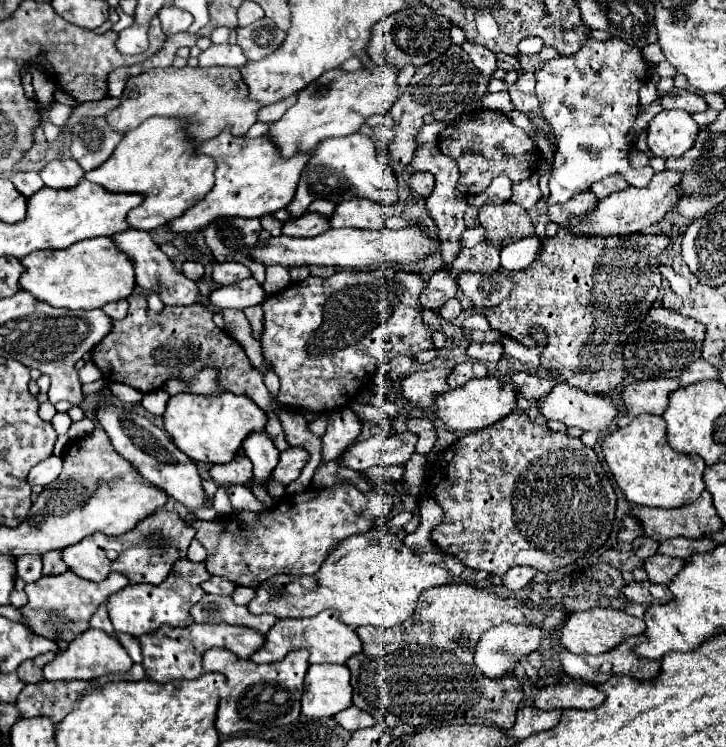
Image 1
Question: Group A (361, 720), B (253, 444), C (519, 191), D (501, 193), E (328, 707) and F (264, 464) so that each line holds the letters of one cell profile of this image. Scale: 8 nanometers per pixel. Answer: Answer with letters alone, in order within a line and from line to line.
A
B F
C
D
E

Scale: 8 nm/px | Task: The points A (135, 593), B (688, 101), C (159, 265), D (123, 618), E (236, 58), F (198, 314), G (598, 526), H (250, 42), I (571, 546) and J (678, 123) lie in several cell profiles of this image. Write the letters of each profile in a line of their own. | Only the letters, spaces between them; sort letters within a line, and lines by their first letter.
A D
B
C
E
F
G I
H
J

